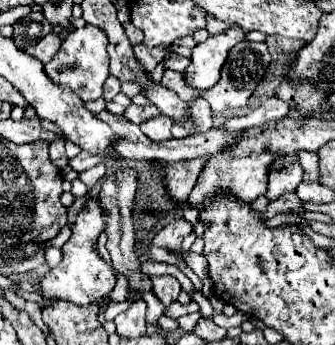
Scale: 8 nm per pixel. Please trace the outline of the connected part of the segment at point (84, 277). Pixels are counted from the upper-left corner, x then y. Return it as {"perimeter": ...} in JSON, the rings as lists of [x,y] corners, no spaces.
{"perimeter":[[[90,199],[88,209],[78,213],[78,217],[76,217],[76,221],[72,225],[72,235],[62,247],[62,253],[64,253],[62,263],[56,265],[54,269],[50,269],[36,283],[46,299],[52,299],[52,303],[54,301],[70,301],[74,305],[86,307],[86,305],[92,305],[92,303],[100,303],[100,299],[106,297],[114,289],[114,285],[116,285],[114,267],[108,265],[108,261],[104,261],[92,249],[92,245],[96,243],[96,239],[104,231],[104,227],[106,227],[104,211],[100,209],[98,199]]]}

